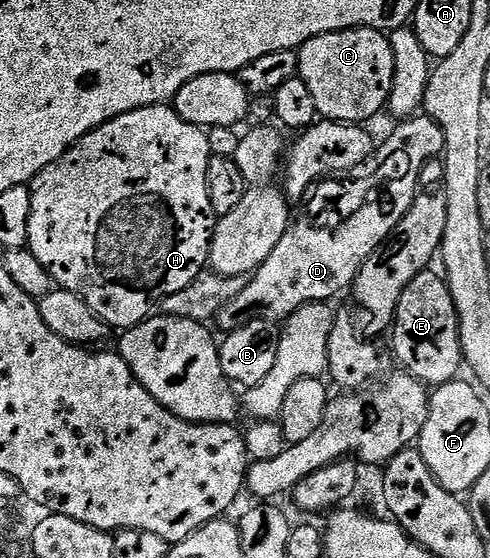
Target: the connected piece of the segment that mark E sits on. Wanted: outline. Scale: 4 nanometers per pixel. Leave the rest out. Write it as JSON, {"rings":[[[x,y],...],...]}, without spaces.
{"rings":[[[438,270],[423,271],[401,293],[393,326],[390,328],[391,347],[399,358],[404,372],[420,379],[425,385],[453,383],[460,378],[459,370],[464,370],[465,360],[459,340],[459,314],[451,296],[446,278]]]}

